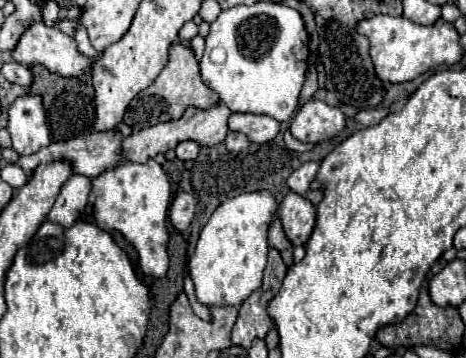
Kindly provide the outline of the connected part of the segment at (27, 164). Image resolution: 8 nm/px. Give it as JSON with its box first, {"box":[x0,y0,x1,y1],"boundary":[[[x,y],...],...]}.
{"box":[18,124,132,178],"boundary":[[[118,124],[116,128],[108,130],[108,132],[98,132],[98,134],[88,134],[88,136],[80,136],[80,138],[74,138],[74,140],[68,140],[68,142],[54,142],[54,144],[48,144],[44,148],[40,148],[38,152],[34,154],[28,154],[28,156],[20,156],[18,160],[18,166],[22,166],[22,170],[26,172],[26,176],[32,176],[34,168],[42,162],[48,162],[48,160],[68,160],[72,164],[72,170],[76,174],[82,174],[82,176],[88,176],[88,178],[96,178],[102,170],[106,168],[114,168],[120,158],[124,156],[124,150],[122,150],[122,140],[126,136],[130,136],[132,130],[130,126],[126,124]]]}

